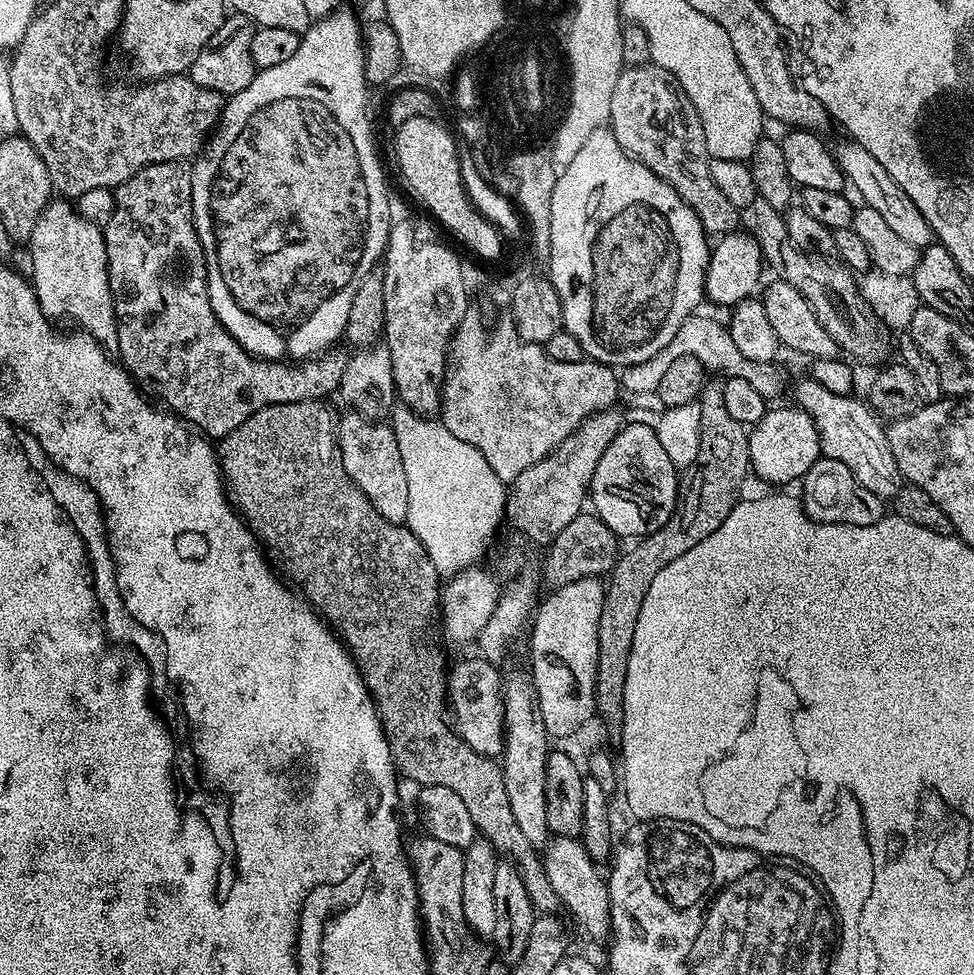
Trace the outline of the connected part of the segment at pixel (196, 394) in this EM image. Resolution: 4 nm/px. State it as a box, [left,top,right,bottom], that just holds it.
[102,160,350,438]

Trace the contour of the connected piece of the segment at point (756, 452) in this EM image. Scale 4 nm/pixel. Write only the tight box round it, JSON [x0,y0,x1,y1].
[748,406,822,484]

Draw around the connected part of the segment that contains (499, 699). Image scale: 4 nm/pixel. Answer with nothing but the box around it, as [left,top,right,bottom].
[448,658,504,758]

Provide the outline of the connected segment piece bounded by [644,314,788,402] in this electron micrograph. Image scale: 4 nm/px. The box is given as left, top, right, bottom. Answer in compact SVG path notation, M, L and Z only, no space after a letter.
M693 314L688 317L686 322L682 322L682 326L678 326L678 334L674 334L674 338L670 338L670 342L662 351L647 359L644 362L644 368L654 370L654 384L659 385L662 377L667 373L667 368L677 358L694 357L702 362L707 371L712 369L724 378L745 379L758 390L758 394L762 396L765 402L776 402L780 395L784 392L788 380L784 377L784 372L779 368L776 362L750 362L750 358L742 358L738 346L734 346L734 338L728 332L727 327L723 323L719 324L716 320L711 320L708 316L700 316L701 314Z

